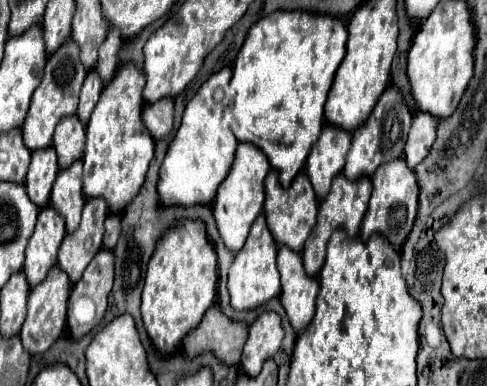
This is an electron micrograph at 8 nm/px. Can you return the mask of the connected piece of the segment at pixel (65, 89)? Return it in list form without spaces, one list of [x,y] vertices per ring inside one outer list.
[[[66,41],[46,63],[44,67],[44,77],[40,85],[36,87],[36,93],[32,95],[32,105],[28,111],[28,117],[22,125],[22,135],[24,135],[24,145],[30,151],[44,149],[52,143],[52,133],[58,125],[58,121],[66,115],[74,115],[78,107],[78,93],[82,87],[82,81],[86,77],[86,69],[80,61],[80,49],[76,49],[74,41]]]

